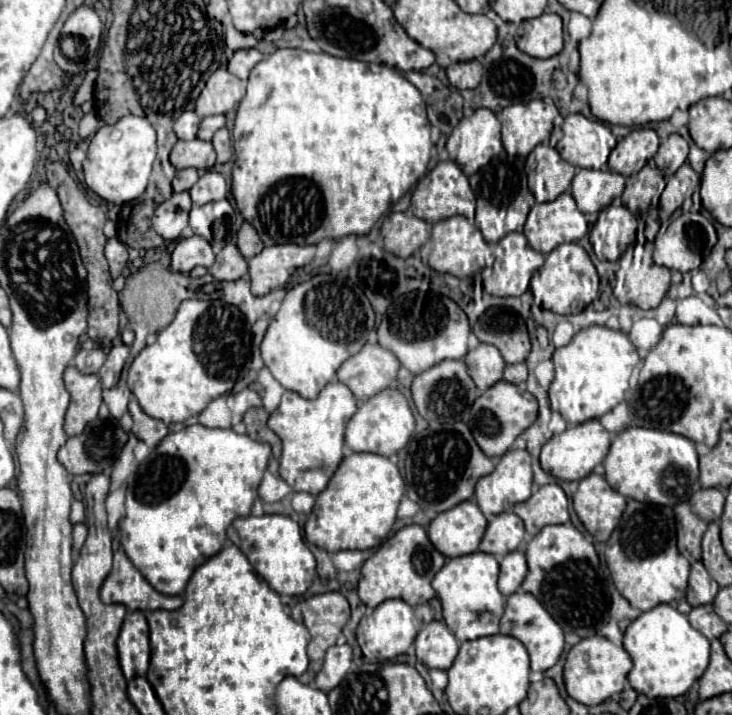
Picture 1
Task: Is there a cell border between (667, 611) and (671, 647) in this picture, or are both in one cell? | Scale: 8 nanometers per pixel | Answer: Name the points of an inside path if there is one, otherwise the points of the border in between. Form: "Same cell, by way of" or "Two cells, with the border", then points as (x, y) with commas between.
Same cell, by way of (672, 629)

